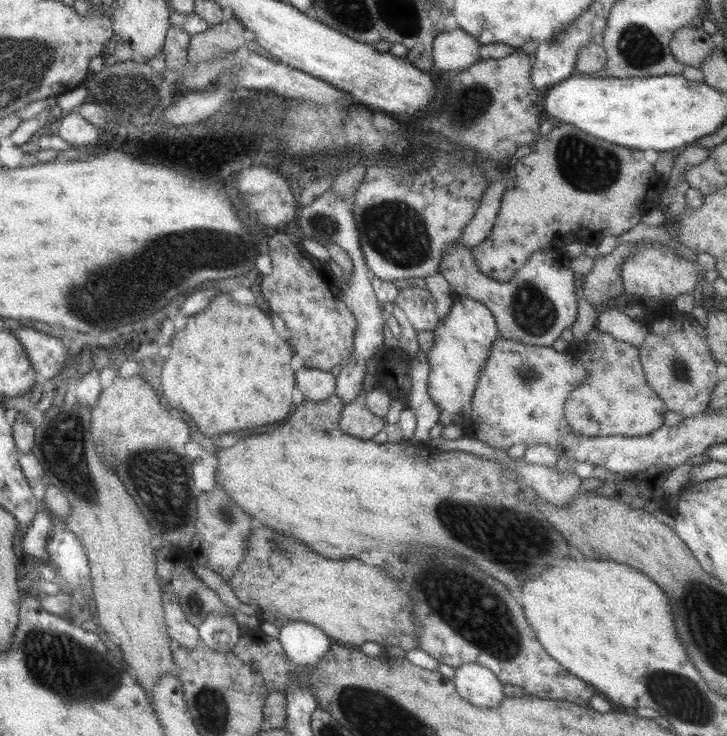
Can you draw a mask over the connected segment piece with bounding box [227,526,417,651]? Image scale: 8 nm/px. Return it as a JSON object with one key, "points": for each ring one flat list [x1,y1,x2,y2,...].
{"points":[[267,526,251,530,244,559,227,582,237,600,243,604,251,604,260,620,273,623,277,628,291,620,303,620,317,626,334,642,339,640,357,648,365,642,381,644,385,649,399,647,405,651,417,647,415,616,411,614,409,604,411,600,395,580,391,580,379,568,367,566,359,560,327,560,311,552,311,548,303,546,303,542,279,534]]}

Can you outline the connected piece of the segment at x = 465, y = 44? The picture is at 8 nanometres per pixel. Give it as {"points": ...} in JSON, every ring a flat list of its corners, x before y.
{"points":[[461,29,441,31,432,42,434,66,440,70,462,71,479,58,480,44]]}

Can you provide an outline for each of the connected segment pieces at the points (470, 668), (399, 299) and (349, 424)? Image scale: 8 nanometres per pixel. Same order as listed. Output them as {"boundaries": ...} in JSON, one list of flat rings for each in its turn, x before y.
{"boundaries":[[[474,663,455,668,452,681,458,696,479,708,497,706,505,698,503,683,489,669]],[[411,286,399,290,394,303,401,308,416,332,433,330,438,325,435,301,425,288]],[[364,392,341,409,338,425,345,434,361,440,373,438,384,428,383,418,375,416,365,406]]]}

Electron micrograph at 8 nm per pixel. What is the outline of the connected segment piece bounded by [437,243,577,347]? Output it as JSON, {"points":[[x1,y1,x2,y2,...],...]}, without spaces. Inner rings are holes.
{"points":[[450,243,442,251,437,272,447,280,455,297,467,297,477,300,489,309,494,316,498,336,505,340,535,346,551,347,551,344,561,336,561,331,567,326,572,326,576,317,576,287,574,284,574,272,565,266,567,258,563,258,555,249,532,252,526,263,518,268,509,280,498,282,485,276,474,263,471,252,472,247,459,243]]}

